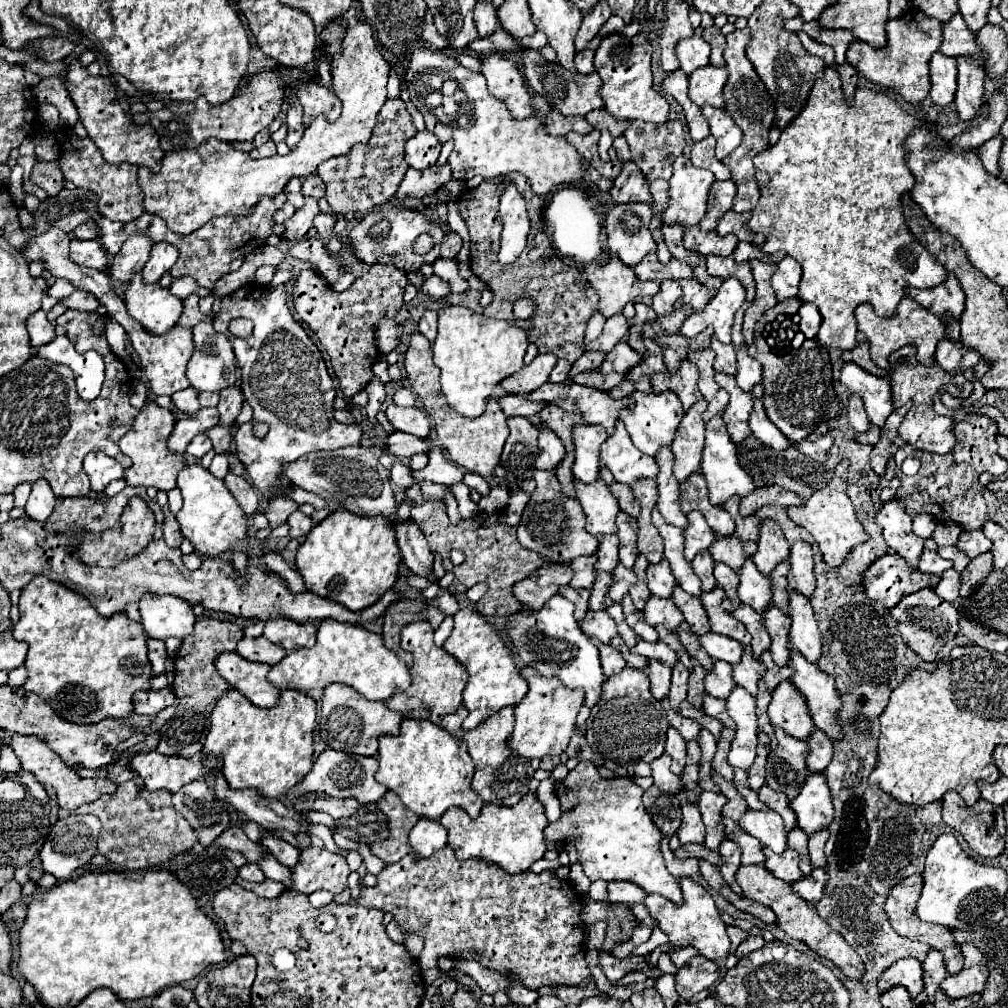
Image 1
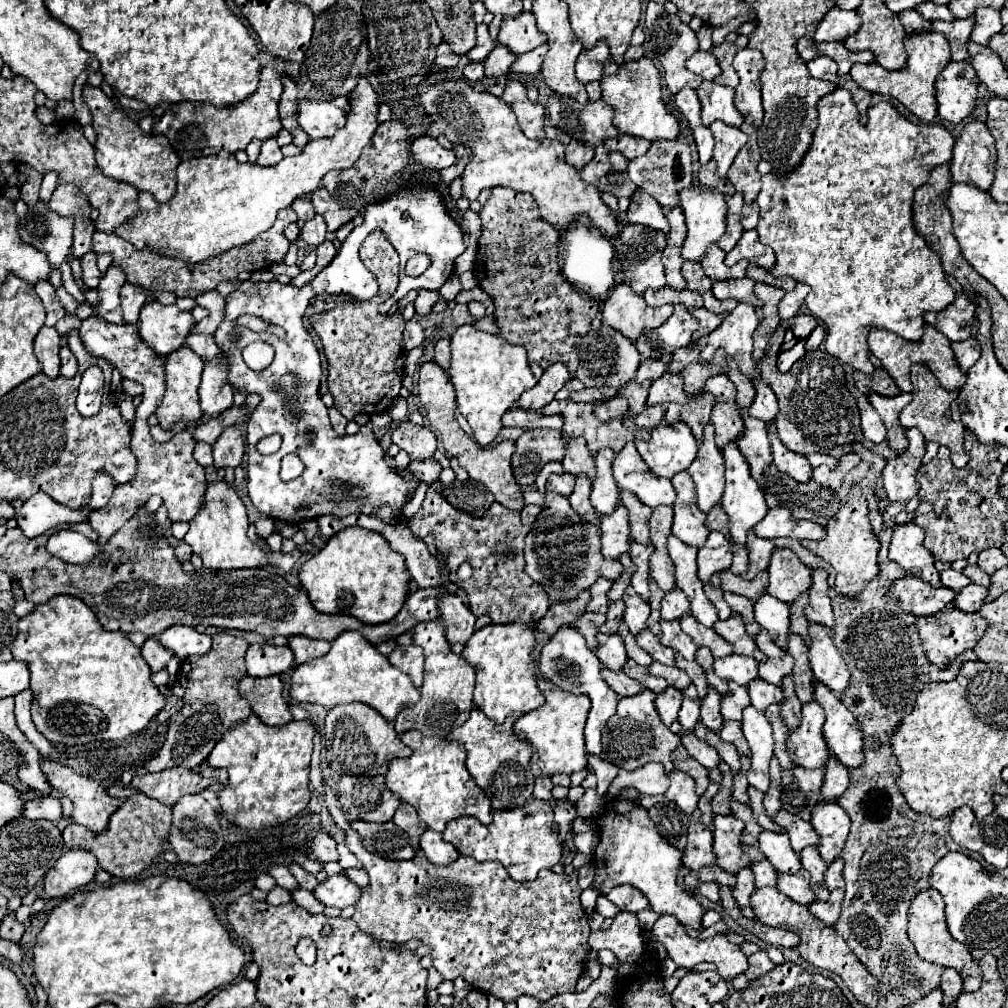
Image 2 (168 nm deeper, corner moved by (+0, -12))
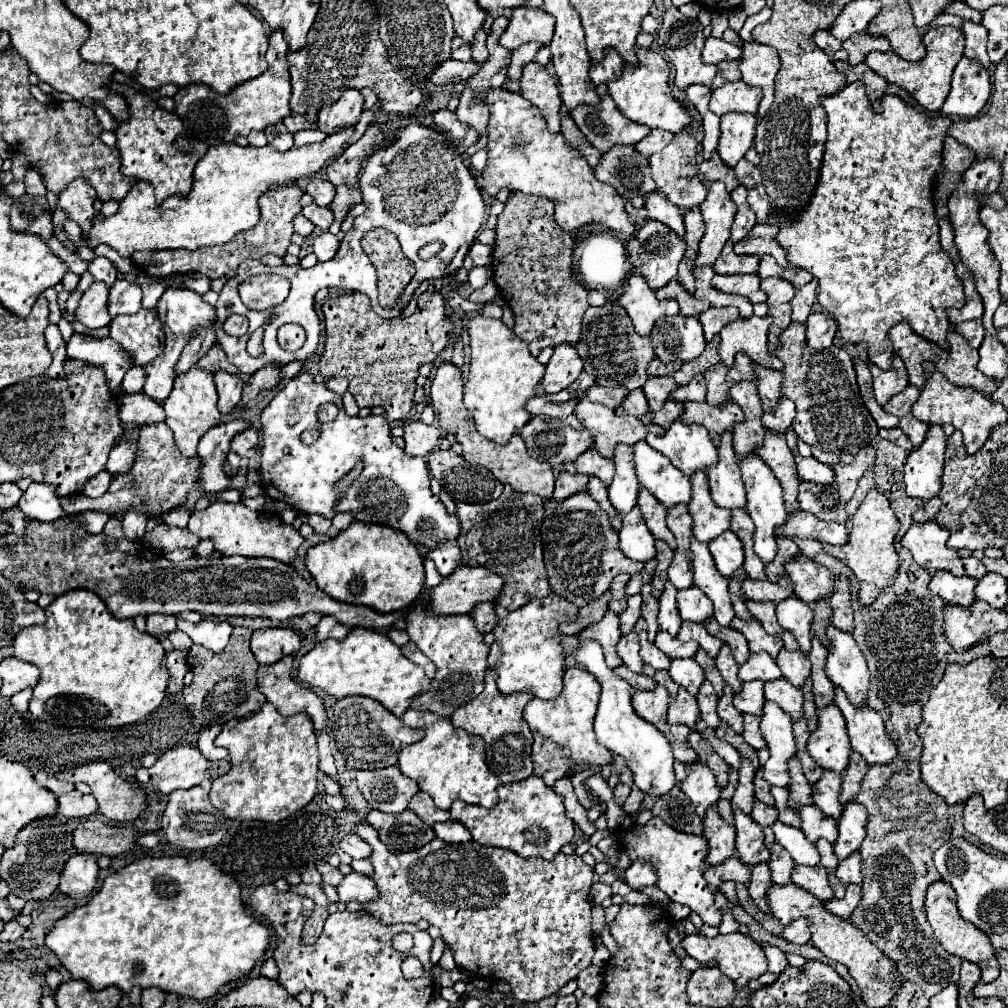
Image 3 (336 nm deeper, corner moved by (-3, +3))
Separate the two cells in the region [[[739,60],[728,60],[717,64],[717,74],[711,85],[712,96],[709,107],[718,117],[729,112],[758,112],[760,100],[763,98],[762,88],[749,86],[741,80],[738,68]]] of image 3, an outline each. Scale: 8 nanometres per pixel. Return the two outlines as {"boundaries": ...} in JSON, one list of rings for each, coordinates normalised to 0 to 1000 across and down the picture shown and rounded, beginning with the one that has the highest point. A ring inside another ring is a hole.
{"boundaries":[[[[722,60],[711,63],[711,73],[708,75],[705,84],[705,88],[716,86],[717,83],[722,81],[732,81],[735,79],[735,72],[732,67],[733,60]]],[[[732,79],[732,81],[722,81],[716,86],[706,88],[703,106],[712,116],[723,111],[749,114],[756,97],[756,87],[743,85],[736,79]]]]}

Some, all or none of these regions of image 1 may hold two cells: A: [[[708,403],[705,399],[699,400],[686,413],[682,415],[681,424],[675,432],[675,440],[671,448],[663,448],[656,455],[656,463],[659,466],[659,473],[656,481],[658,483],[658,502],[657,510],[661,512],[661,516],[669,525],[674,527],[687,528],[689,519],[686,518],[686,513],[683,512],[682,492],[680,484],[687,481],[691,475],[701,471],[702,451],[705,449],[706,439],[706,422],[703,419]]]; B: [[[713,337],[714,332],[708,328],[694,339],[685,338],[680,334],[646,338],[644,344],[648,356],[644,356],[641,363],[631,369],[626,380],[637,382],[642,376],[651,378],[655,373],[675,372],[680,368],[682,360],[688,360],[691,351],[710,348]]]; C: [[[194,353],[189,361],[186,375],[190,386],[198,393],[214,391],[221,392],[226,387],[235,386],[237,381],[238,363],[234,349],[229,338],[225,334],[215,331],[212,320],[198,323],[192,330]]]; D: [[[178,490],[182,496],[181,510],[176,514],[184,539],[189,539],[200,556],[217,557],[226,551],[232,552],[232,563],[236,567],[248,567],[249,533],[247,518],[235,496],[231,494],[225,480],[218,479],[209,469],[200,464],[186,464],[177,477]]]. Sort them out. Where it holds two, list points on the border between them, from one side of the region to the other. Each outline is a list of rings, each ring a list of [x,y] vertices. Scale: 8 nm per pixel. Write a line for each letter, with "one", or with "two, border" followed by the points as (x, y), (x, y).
A: two, border (670, 448), (673, 455), (673, 476), (680, 483)
B: two, border (654, 339), (661, 350), (661, 357), (668, 371)
C: one
D: one

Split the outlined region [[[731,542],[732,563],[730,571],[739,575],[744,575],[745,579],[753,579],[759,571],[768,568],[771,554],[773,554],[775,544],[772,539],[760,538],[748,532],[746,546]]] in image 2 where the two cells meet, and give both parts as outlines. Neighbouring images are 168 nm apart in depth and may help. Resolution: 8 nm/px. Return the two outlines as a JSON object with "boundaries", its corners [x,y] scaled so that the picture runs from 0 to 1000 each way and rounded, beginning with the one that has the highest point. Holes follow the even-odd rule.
{"boundaries":[[[[742,528],[740,545],[742,547],[742,563],[739,567],[739,574],[747,574],[753,566],[762,563],[765,550],[769,545],[766,535],[754,534]]],[[[727,536],[725,538],[726,559],[724,559],[724,566],[733,570],[738,570],[742,563],[742,547],[740,542],[731,540]]]]}

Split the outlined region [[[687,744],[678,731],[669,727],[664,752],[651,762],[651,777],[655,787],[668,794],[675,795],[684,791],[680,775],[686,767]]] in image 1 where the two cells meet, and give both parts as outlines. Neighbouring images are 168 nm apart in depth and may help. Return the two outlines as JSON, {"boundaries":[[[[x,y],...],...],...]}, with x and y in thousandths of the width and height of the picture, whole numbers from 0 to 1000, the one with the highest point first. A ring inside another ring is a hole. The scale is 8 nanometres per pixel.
{"boundaries":[[[[668,721],[662,724],[659,747],[667,752],[666,765],[671,769],[677,769],[681,761],[682,738]]],[[[658,746],[656,751],[646,756],[646,771],[649,774],[650,781],[663,788],[670,789],[675,785],[679,785],[680,780],[677,777],[675,769],[671,769],[666,765],[667,752]]]]}

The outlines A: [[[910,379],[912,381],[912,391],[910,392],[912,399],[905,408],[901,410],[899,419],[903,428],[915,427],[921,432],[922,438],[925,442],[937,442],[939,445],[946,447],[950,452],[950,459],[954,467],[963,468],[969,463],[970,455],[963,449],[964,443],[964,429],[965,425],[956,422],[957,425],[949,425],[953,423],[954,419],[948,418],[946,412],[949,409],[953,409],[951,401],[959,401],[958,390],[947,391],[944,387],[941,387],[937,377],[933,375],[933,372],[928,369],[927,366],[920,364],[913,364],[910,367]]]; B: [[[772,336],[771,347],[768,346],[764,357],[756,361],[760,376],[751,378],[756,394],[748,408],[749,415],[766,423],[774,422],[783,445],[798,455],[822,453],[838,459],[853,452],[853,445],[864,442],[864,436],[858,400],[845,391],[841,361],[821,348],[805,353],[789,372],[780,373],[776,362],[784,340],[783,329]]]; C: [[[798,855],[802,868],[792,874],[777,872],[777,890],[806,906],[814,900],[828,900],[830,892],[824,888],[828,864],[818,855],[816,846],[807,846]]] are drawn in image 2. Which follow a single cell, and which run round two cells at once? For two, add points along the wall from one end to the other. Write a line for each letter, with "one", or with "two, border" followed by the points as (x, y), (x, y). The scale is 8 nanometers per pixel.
A: one
B: two, border (759, 376), (775, 395), (778, 410), (774, 421)
C: two, border (802, 868), (809, 874), (809, 886), (816, 899)

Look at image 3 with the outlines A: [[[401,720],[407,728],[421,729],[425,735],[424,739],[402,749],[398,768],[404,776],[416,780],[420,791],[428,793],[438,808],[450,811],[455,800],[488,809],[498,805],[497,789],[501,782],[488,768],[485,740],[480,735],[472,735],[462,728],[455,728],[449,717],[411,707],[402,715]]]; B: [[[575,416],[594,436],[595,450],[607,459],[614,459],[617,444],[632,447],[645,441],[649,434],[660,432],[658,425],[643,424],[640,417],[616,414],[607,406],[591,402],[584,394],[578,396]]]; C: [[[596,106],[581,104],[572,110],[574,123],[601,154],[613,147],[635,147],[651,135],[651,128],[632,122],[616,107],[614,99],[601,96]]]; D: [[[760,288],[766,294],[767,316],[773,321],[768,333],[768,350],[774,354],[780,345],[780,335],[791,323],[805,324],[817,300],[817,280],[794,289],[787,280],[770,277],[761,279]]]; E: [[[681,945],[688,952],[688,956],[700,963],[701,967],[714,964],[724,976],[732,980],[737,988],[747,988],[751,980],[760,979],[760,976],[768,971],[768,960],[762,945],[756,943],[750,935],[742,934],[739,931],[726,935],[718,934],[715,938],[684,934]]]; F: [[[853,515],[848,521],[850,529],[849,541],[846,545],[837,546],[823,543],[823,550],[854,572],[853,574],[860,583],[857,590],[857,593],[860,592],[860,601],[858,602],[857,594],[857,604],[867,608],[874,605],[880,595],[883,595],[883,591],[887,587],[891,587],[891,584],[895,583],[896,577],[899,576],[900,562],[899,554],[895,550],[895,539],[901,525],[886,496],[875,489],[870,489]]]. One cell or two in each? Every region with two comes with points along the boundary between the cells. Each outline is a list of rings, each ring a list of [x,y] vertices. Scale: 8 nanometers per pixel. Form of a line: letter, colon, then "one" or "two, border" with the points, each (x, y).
A: one
B: one
C: one
D: two, border (795, 289), (789, 302), (791, 322)
E: one
F: one

